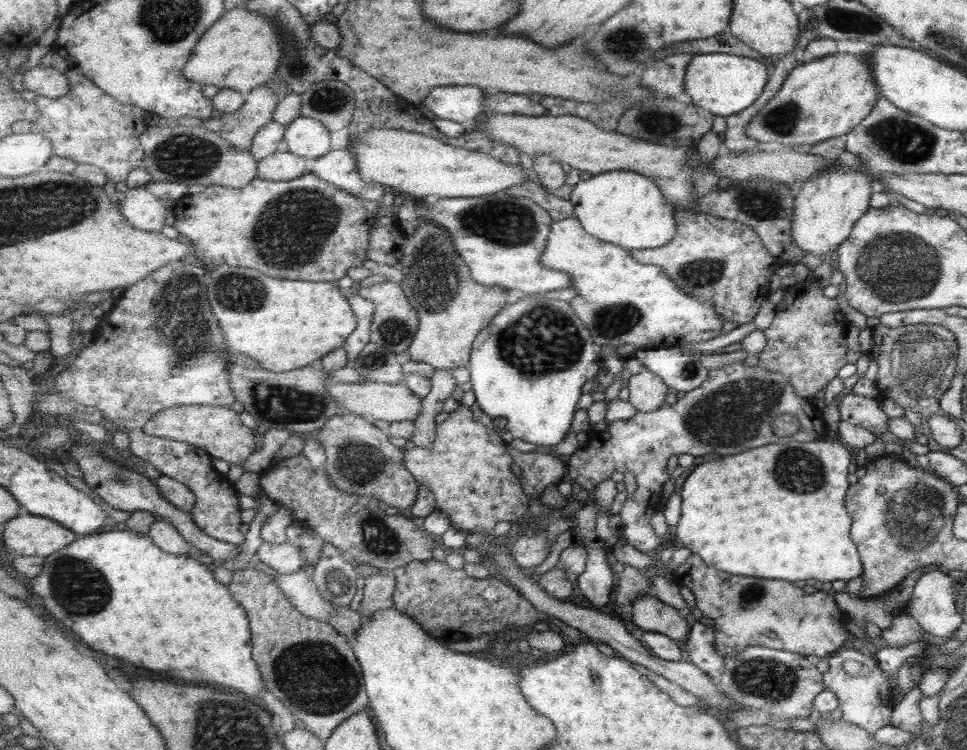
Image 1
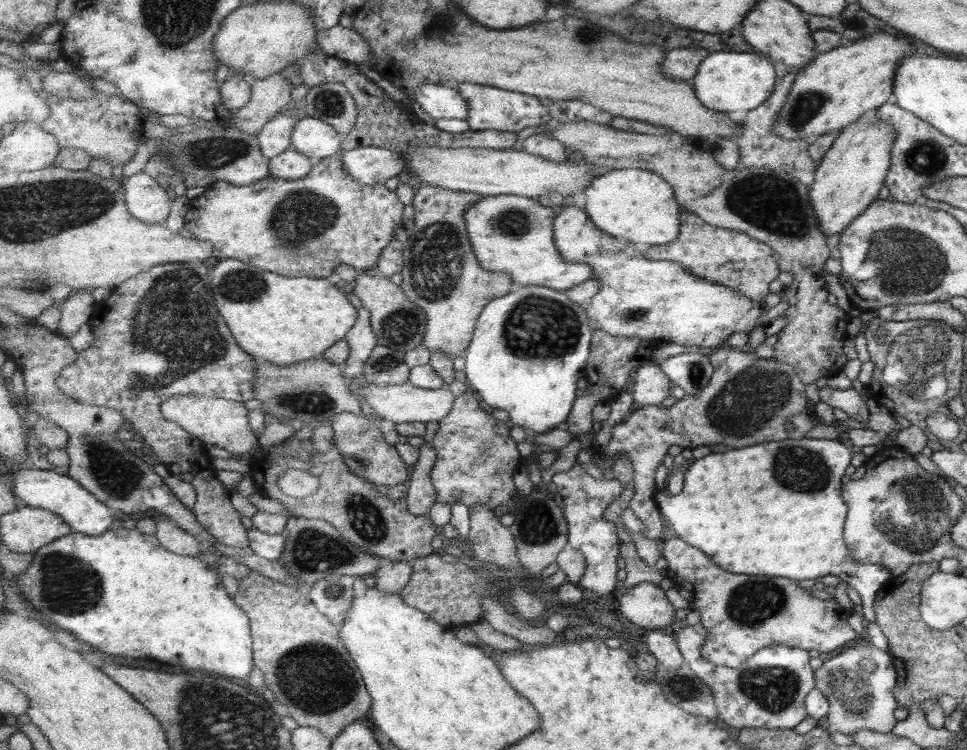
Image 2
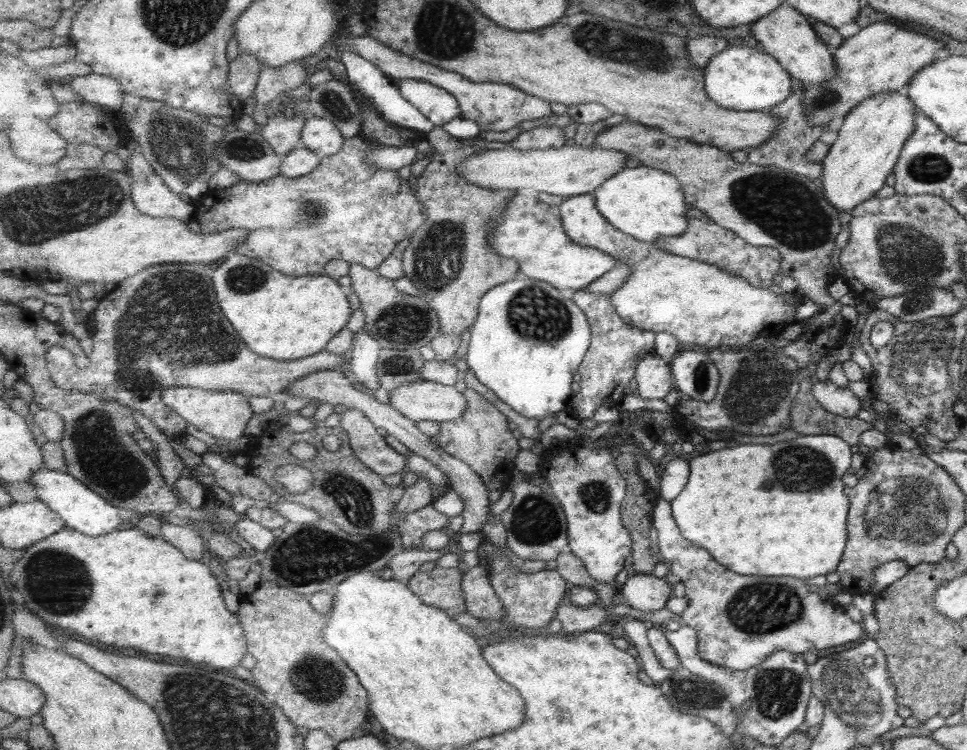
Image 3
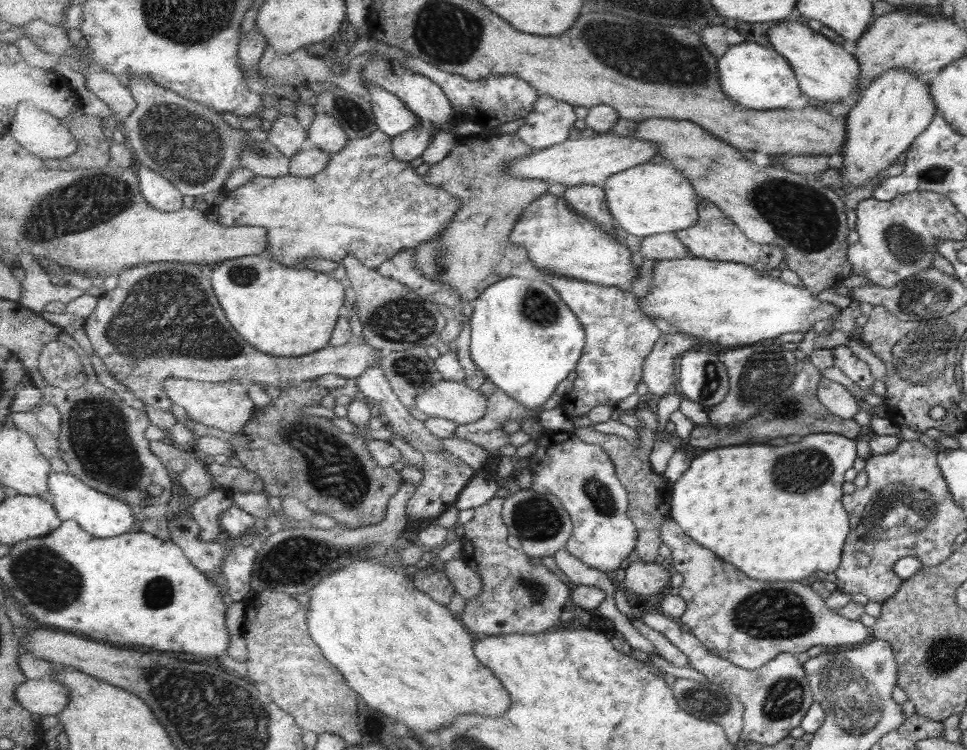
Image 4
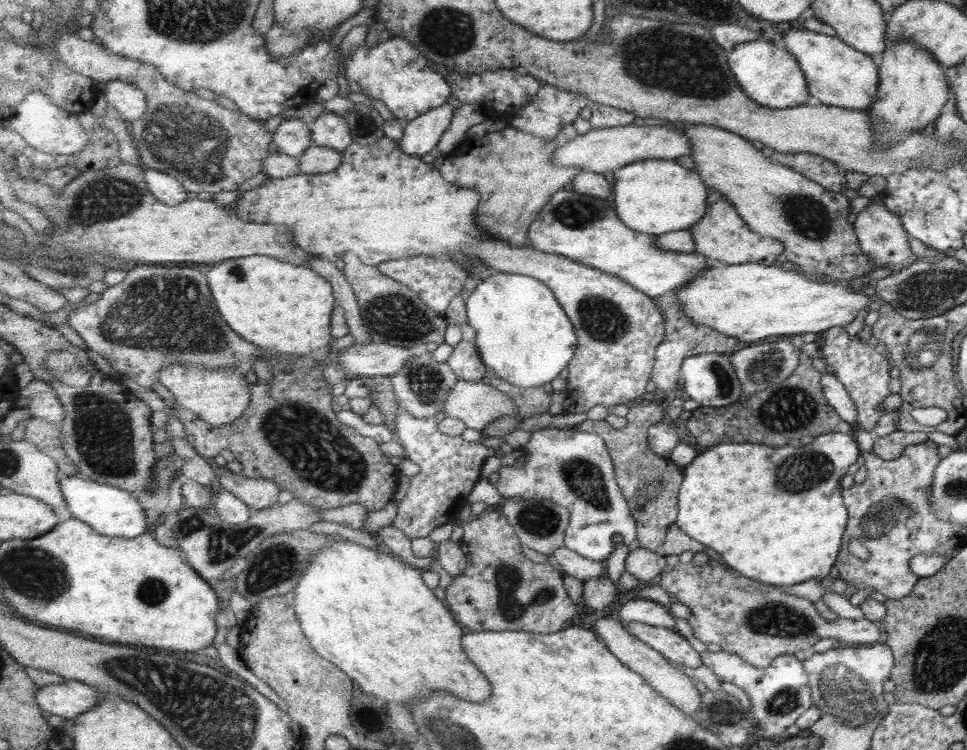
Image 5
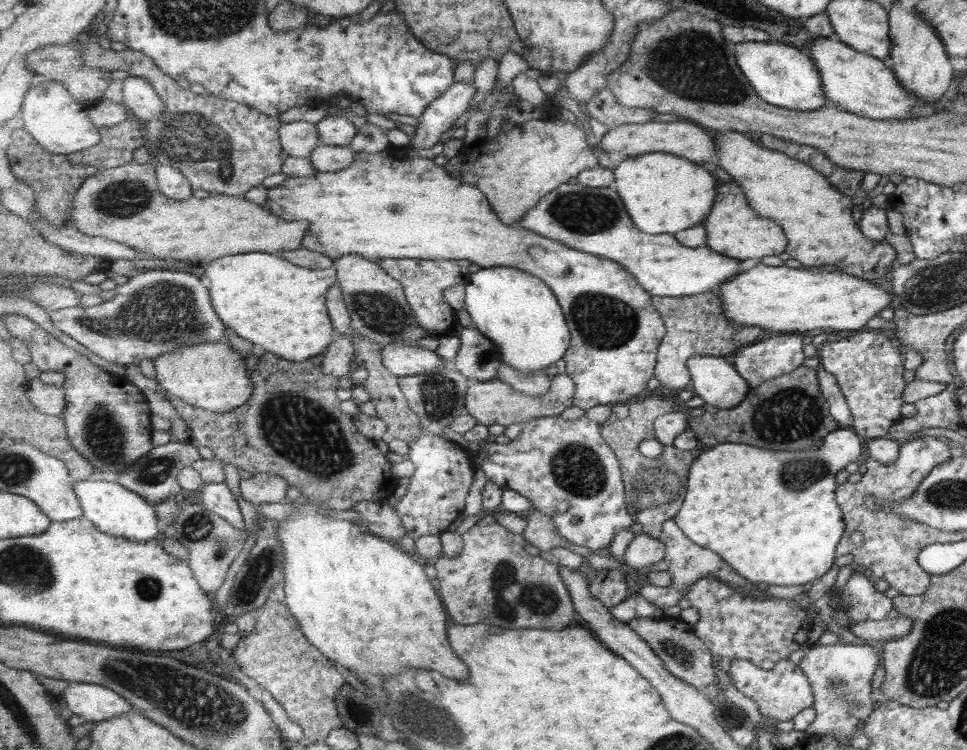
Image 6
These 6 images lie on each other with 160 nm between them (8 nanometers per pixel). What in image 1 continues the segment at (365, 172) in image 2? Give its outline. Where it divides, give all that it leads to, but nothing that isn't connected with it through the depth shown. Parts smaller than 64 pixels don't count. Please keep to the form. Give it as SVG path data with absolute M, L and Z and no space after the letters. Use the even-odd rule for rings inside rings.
M348 147L332 150L331 153L319 157L309 172L365 200L381 200L387 191L382 184L369 184L361 178L355 153Z

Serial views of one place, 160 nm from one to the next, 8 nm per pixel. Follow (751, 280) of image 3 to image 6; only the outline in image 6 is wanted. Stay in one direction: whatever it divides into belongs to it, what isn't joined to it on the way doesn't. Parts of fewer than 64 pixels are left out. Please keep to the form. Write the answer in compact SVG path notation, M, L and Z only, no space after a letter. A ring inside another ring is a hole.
M722 180L715 204L717 206L713 206L713 214L709 214L709 218L703 223L707 229L706 246L713 248L713 251L740 262L746 259L762 259L763 256L778 256L787 250L781 227L773 224L772 219L757 215L735 181Z

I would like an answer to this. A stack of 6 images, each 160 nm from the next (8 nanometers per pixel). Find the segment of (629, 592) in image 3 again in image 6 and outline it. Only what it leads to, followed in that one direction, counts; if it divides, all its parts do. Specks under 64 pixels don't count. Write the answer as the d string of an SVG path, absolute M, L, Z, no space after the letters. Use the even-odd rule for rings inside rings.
M644 532L631 541L624 554L626 564L636 569L657 564L665 557L666 544L660 538L653 538Z

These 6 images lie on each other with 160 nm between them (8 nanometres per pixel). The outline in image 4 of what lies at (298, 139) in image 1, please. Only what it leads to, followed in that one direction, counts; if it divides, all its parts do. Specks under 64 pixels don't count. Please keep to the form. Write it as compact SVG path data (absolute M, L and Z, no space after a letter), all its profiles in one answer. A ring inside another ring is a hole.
M317 110L316 116L308 130L308 138L314 148L320 148L328 153L336 153L345 148L350 138L341 123L329 113Z

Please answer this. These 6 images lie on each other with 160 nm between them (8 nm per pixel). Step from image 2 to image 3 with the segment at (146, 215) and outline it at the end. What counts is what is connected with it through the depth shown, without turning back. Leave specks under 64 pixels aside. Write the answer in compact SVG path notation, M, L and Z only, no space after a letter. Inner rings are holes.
M139 151L128 157L128 172L133 177L132 199L137 208L154 218L177 218L192 221L196 208L184 202L155 172L149 161Z

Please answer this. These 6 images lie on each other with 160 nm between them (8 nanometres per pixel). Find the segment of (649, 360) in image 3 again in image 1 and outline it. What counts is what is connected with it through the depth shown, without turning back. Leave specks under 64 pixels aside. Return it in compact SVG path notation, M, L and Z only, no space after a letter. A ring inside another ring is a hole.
M648 369L635 373L628 382L629 401L641 412L660 409L672 390L658 374Z

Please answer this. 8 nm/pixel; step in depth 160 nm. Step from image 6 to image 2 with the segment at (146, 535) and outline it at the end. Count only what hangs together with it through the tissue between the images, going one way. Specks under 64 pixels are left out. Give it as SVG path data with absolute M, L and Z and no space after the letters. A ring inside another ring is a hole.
M19 465L10 468L8 474L14 479L12 491L26 505L53 511L64 518L65 522L68 522L68 525L77 532L83 532L89 536L99 536L103 532L107 532L111 528L113 520L116 520L111 516L111 507L108 504L101 502L92 491L81 486L77 479L71 478L65 472L63 475L60 470L36 469L31 465Z

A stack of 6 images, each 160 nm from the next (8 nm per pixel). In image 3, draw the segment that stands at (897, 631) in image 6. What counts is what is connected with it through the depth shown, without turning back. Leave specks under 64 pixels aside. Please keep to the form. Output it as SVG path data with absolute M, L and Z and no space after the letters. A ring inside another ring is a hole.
M661 497L653 511L659 558L669 564L669 572L683 582L689 601L679 621L698 632L701 658L745 670L759 665L768 654L779 650L801 654L809 648L821 650L864 638L859 622L851 621L840 605L808 591L803 580L741 576L719 564L705 548L693 546L693 550L689 550L689 540L681 534L673 516L672 502Z

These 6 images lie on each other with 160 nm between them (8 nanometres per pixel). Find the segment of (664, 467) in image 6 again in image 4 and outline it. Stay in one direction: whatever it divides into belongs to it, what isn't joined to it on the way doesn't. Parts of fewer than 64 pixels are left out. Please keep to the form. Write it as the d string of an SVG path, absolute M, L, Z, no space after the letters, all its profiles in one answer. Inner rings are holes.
M638 409L635 412L637 418L642 422L642 427L637 431L640 445L636 442L629 442L629 438L622 438L617 434L604 434L593 428L594 423L591 426L585 426L583 428L577 428L575 434L583 440L583 442L589 442L593 444L600 444L604 446L604 449L608 451L609 456L613 459L615 466L617 467L617 474L619 475L621 482L624 483L627 492L629 492L630 507L628 510L629 518L636 522L638 534L638 545L636 546L636 554L638 558L645 562L654 562L660 560L665 551L664 541L661 538L661 531L663 530L664 522L672 518L672 486L664 475L657 474L652 467L650 456L652 449L656 444L659 433L659 418L655 410Z

